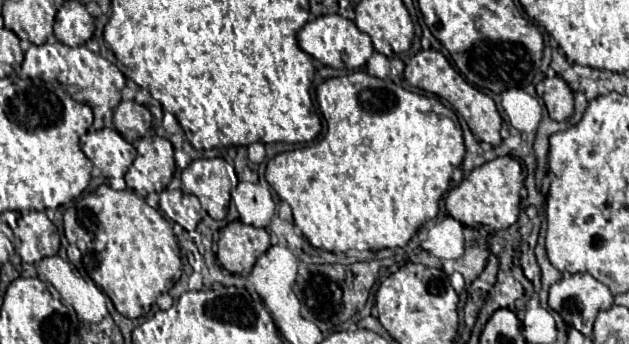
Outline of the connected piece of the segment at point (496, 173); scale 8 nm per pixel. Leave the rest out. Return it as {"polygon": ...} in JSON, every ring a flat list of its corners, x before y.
{"polygon":[[502,156,490,160,470,172,470,176,448,192,446,208,452,218,460,220,470,228,486,228,492,232,510,228,518,220,520,212,520,190,524,186,524,172,514,156]]}

